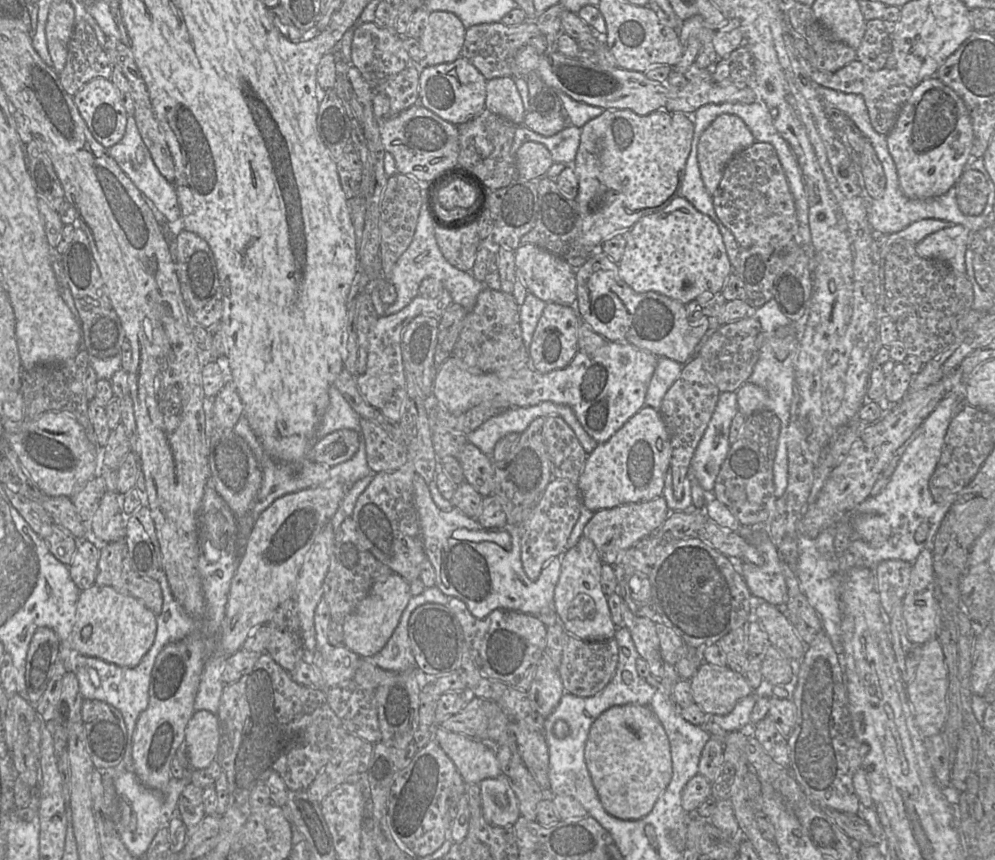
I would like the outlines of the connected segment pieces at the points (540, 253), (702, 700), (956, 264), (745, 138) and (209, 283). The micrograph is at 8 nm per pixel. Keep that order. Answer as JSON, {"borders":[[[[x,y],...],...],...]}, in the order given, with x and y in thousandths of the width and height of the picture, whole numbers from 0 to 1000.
{"borders":[[[[530,283],[518,291],[518,308],[532,340],[549,352],[560,352],[578,357],[580,350],[579,313],[574,310],[567,301]]],[[[706,770],[692,793],[696,815],[711,831],[732,830],[743,814],[758,806],[748,785],[736,780],[731,773],[718,776],[710,770]]],[[[966,260],[947,265],[923,281],[920,285],[921,294],[928,300],[946,302],[970,319],[970,293],[975,286],[975,271]]],[[[723,134],[708,151],[702,164],[701,185],[708,216],[715,228],[721,221],[732,188],[758,165],[755,153],[740,134]]],[[[184,267],[171,283],[182,342],[194,379],[210,381],[222,373],[224,337],[218,307],[209,283],[200,273]]]]}

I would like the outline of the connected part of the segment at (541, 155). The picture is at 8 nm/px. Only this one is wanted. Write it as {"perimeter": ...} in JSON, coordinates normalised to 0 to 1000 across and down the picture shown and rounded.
{"perimeter":[[[541,165],[526,166],[518,180],[520,205],[531,210],[547,206],[556,190],[552,174]]]}

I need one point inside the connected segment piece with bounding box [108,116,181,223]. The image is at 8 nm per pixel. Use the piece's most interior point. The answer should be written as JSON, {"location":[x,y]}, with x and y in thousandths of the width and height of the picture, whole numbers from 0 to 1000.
{"location":[133,181]}

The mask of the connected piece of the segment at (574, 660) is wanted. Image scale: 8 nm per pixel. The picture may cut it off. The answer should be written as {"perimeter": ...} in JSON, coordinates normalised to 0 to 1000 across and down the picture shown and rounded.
{"perimeter":[[[568,735],[566,758],[560,779],[568,805],[581,810],[594,810],[607,801],[615,790],[621,769],[621,751],[617,742],[588,745]]]}

